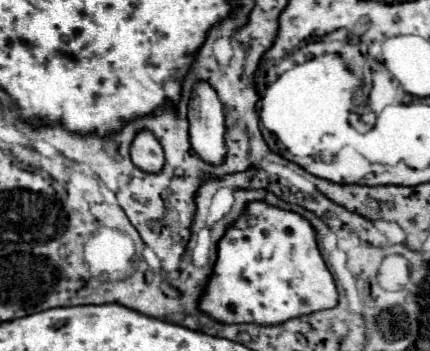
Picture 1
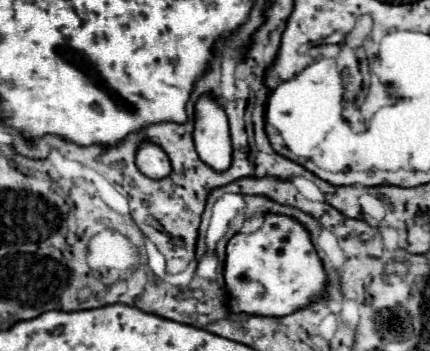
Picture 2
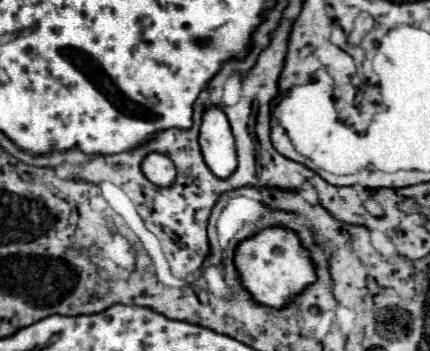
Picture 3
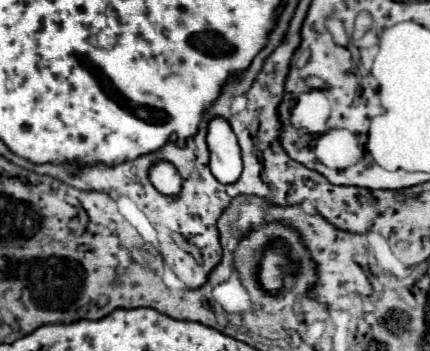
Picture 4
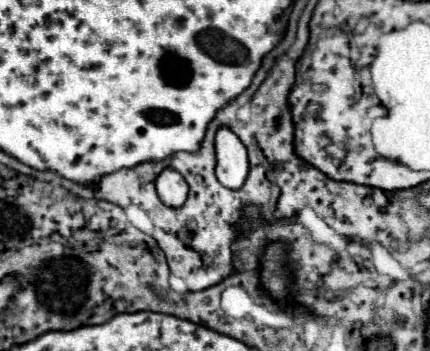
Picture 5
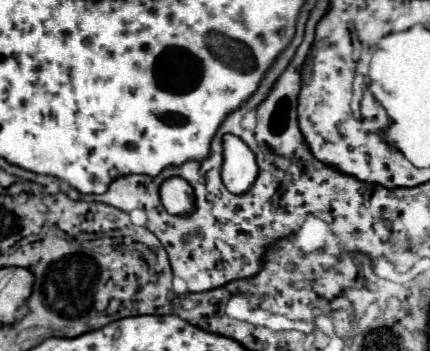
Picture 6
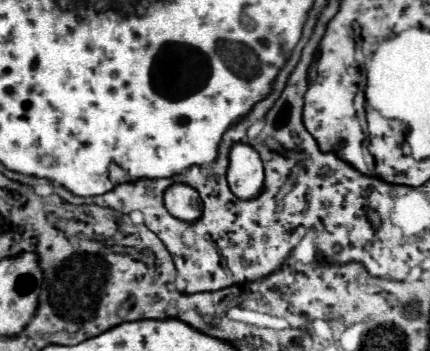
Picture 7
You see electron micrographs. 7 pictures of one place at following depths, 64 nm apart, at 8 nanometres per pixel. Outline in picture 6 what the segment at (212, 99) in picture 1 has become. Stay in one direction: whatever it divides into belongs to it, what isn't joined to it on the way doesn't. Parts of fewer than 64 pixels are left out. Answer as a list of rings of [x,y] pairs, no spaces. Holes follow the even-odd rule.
[[[224,136],[222,180],[232,194],[244,194],[256,182],[258,164],[254,152],[236,136]]]

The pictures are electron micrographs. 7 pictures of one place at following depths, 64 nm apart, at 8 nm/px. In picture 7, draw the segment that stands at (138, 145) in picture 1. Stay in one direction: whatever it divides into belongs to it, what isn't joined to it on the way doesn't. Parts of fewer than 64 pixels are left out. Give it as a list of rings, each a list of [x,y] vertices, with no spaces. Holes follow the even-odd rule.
[[[172,184],[164,194],[166,208],[172,216],[184,222],[196,222],[202,212],[202,200],[198,192],[186,184]]]

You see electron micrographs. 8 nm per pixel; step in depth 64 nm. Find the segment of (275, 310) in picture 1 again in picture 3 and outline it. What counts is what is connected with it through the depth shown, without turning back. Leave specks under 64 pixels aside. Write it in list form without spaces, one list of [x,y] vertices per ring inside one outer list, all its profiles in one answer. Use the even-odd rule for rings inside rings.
[[[266,228],[254,238],[240,242],[236,248],[236,266],[246,290],[254,296],[254,300],[276,308],[282,308],[292,300],[294,294],[300,294],[316,280],[310,254],[302,248],[298,236],[286,228]]]

